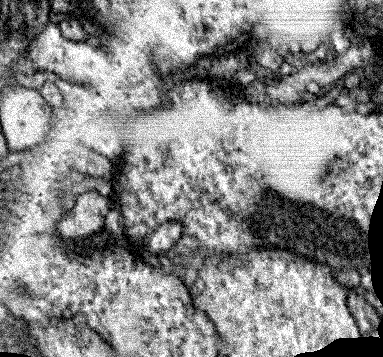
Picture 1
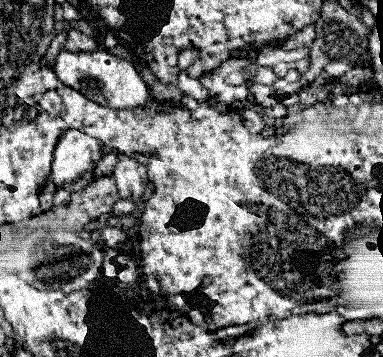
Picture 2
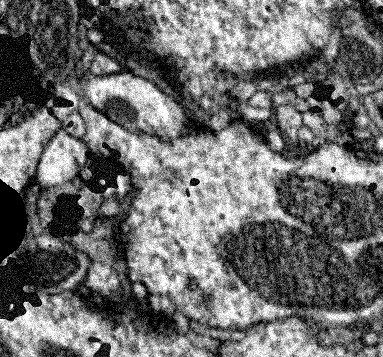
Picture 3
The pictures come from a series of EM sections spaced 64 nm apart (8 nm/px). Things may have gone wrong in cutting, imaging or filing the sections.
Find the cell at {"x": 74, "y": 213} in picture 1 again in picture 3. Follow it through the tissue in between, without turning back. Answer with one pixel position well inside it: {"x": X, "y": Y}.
{"x": 102, "y": 280}

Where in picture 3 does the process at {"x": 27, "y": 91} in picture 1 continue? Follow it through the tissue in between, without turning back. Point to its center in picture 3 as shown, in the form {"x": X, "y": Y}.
{"x": 65, "y": 158}

